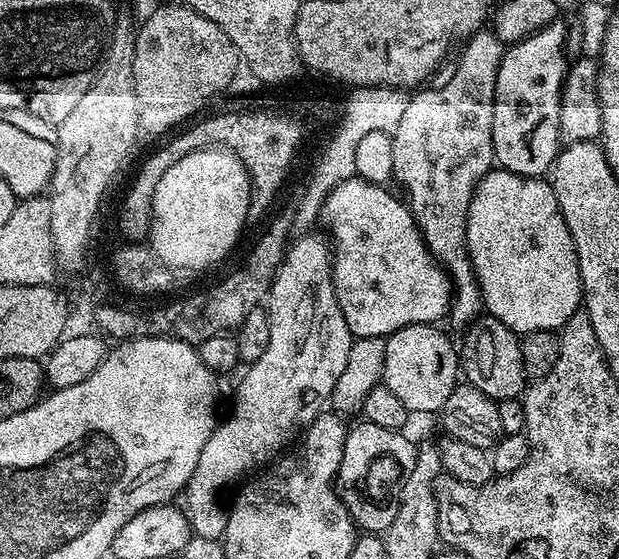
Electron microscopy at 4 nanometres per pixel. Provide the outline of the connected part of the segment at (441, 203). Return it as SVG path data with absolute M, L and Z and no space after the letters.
M489 29L479 30L470 36L464 47L465 52L462 53L453 76L442 87L426 86L418 90L410 98L397 131L391 135L394 147L392 178L405 190L404 198L407 200L409 212L417 222L417 228L421 230L421 235L434 259L445 268L448 274L453 288L453 301L449 305L447 319L460 329L469 327L483 311L481 286L477 283L477 274L473 272L473 262L469 260L465 230L471 197L482 177L495 167L493 98L497 88L499 65L507 50L506 44L501 43L499 37Z

